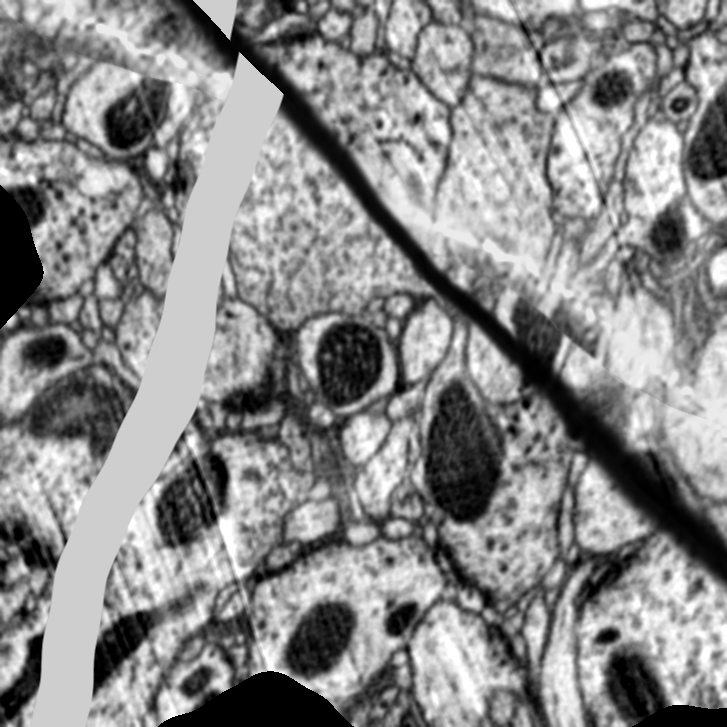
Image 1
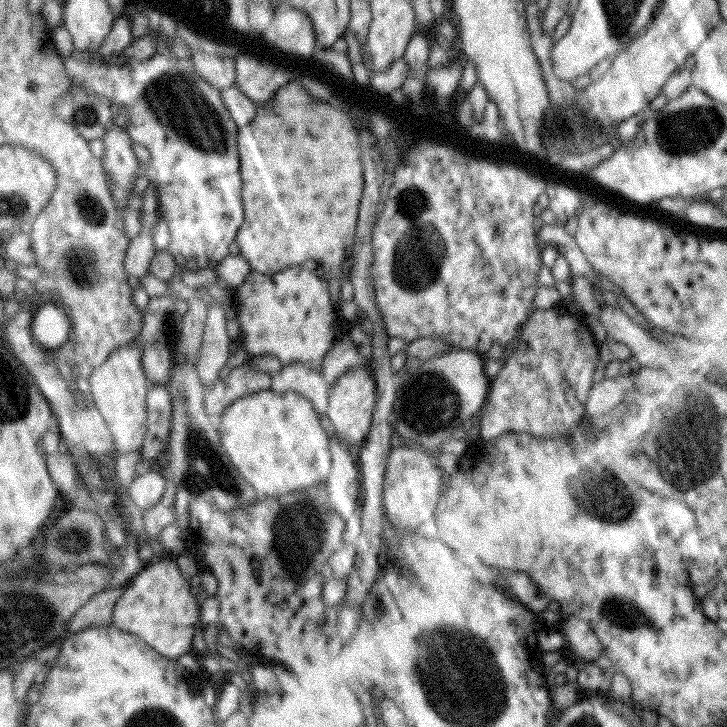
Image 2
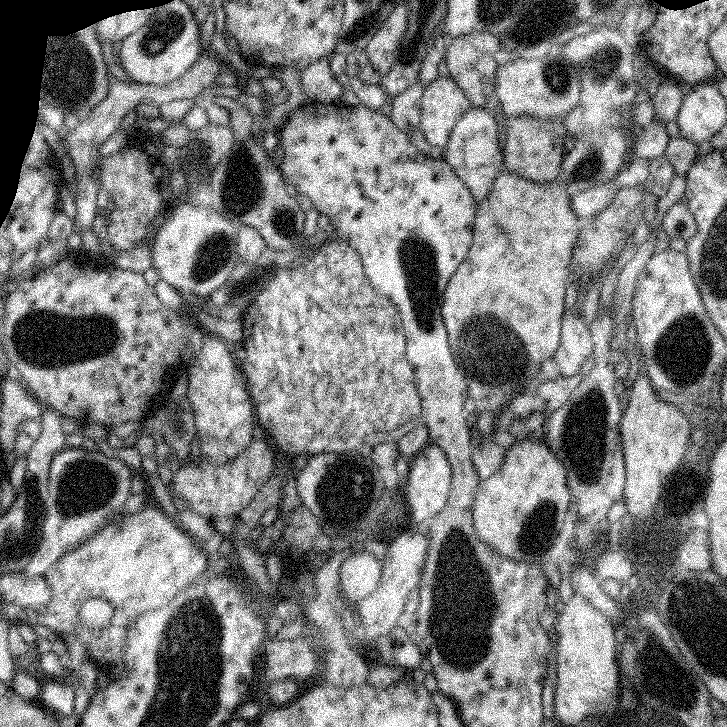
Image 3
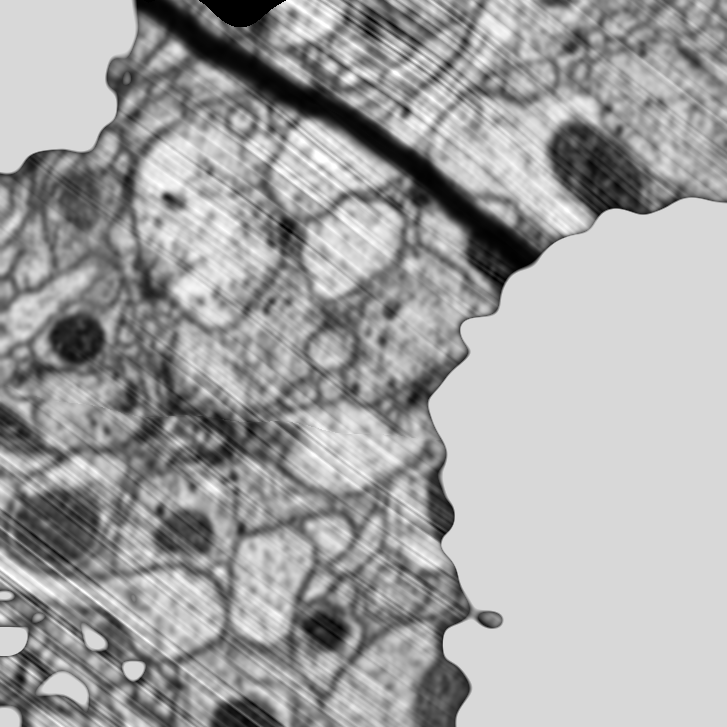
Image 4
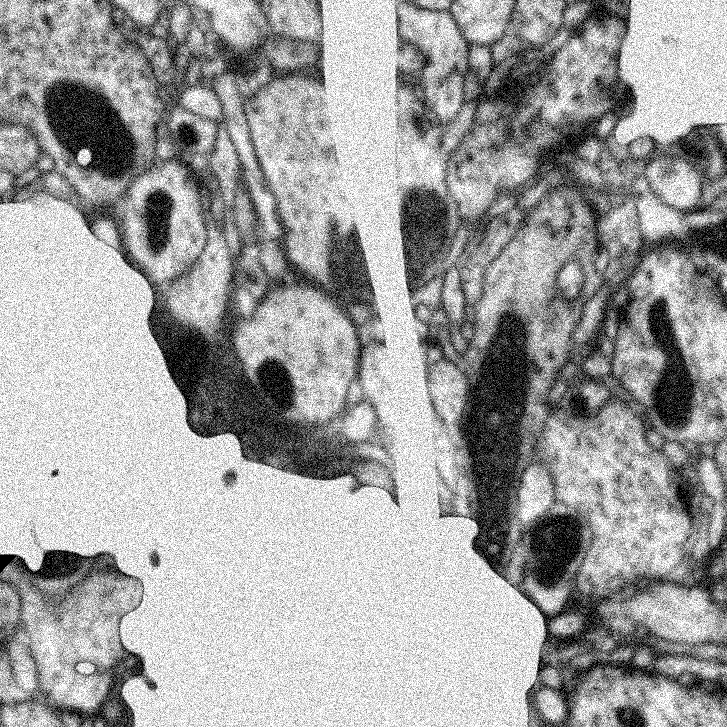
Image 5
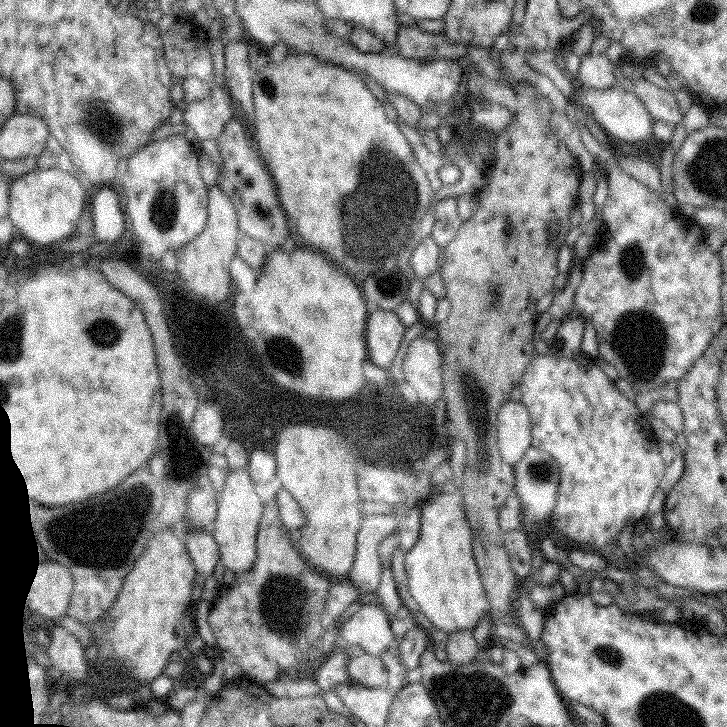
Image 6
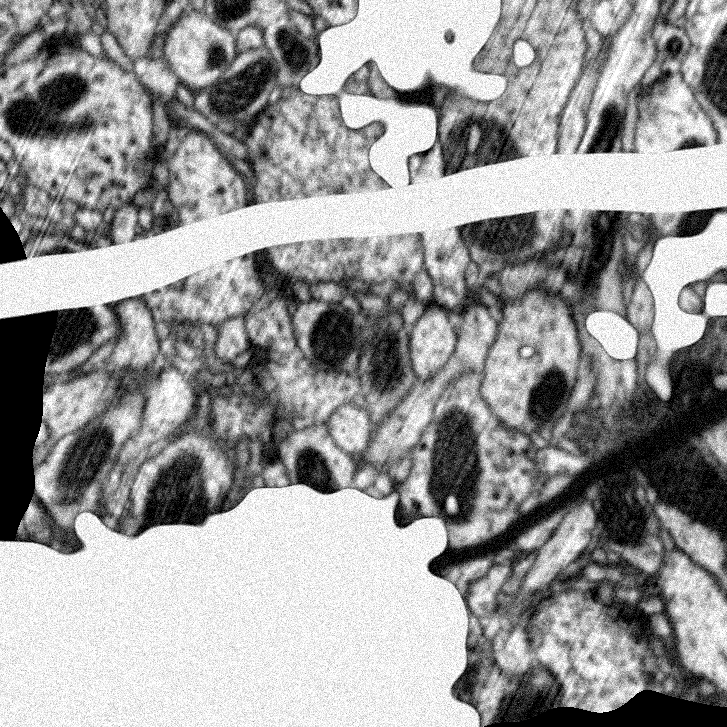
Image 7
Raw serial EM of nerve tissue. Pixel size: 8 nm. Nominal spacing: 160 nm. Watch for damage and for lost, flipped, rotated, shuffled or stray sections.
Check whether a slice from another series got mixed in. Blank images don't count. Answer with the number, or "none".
4

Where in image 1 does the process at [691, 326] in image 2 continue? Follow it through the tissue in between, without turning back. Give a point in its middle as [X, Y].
[38, 216]

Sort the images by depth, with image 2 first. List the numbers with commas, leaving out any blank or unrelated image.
2, 1, 3, 7, 5, 6

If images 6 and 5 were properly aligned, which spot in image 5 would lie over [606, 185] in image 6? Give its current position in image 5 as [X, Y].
[637, 249]

